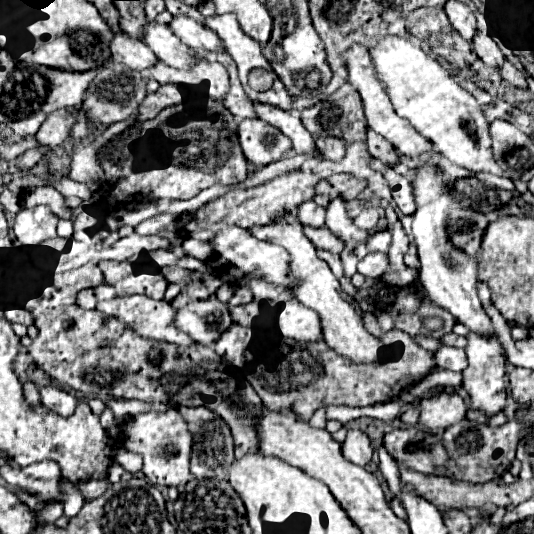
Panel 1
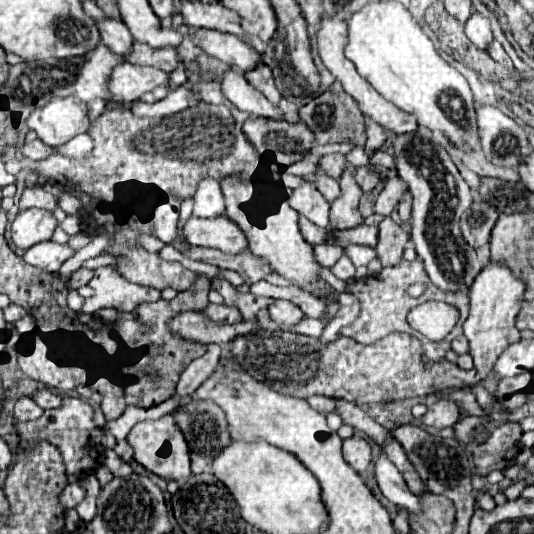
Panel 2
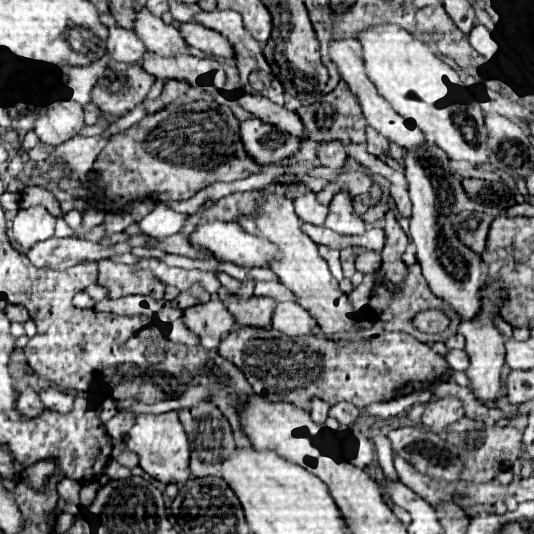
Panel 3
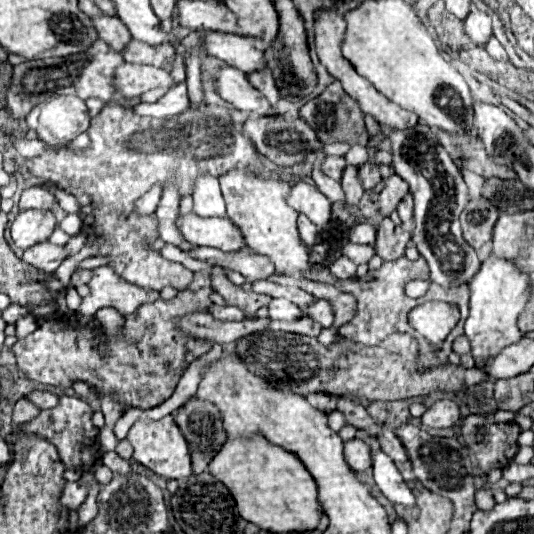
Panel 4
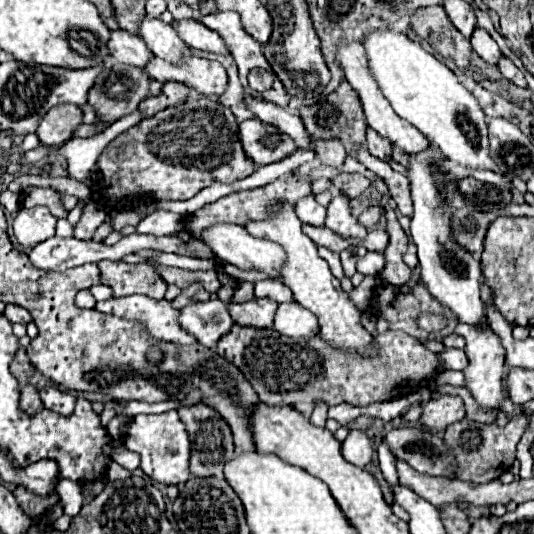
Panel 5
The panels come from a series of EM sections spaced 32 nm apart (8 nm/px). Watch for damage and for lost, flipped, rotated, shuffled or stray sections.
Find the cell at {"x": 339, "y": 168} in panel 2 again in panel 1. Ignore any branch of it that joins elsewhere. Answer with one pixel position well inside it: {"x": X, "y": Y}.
{"x": 331, "y": 149}

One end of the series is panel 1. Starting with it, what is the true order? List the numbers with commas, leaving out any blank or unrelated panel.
1, 5, 3, 2, 4

